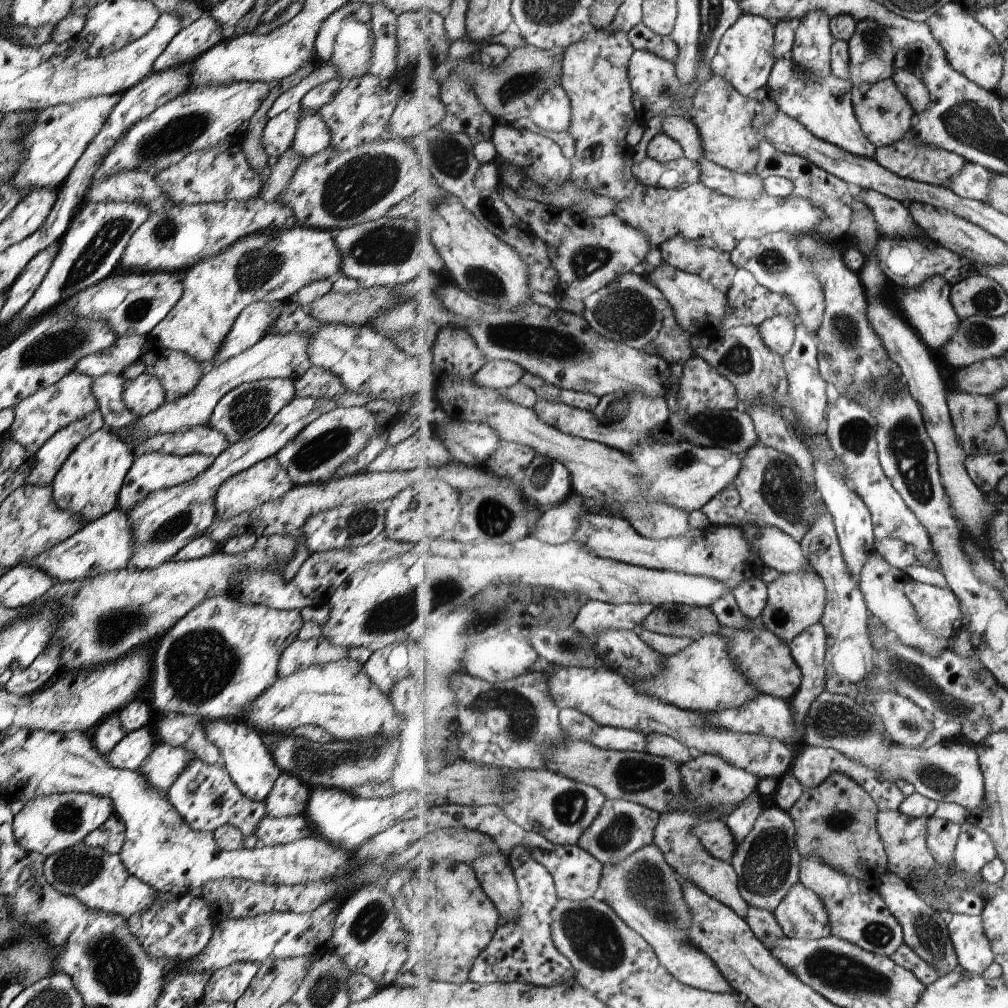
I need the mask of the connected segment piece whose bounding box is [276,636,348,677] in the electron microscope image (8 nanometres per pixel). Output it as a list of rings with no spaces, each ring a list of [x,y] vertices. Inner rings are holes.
[[[317,636],[302,641],[295,639],[279,655],[277,674],[286,677],[311,665],[322,665],[345,659],[348,649],[332,645],[325,637]]]

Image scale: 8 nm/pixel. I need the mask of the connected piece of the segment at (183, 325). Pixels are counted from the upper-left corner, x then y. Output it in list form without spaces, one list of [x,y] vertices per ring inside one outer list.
[[[297,225],[283,230],[253,233],[237,239],[211,258],[203,259],[180,273],[183,290],[175,306],[158,322],[148,338],[161,347],[181,351],[195,363],[207,369],[215,364],[214,354],[231,328],[237,315],[255,301],[281,301],[291,303],[293,295],[304,286],[317,280],[333,281],[340,272],[340,254],[334,243],[336,229],[319,230]]]

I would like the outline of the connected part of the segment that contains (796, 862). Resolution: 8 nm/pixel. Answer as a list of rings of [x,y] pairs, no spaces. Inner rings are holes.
[[[777,804],[775,807],[769,807],[759,815],[754,829],[738,844],[738,849],[731,862],[738,871],[739,890],[746,901],[771,912],[774,912],[783,899],[790,893],[790,890],[800,882],[800,868],[802,861],[801,853],[796,845],[796,826],[795,819],[791,813],[783,810]]]

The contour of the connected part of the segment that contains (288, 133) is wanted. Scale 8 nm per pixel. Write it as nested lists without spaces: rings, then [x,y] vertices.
[[[296,104],[266,121],[260,140],[267,156],[278,158],[290,147],[301,111],[301,107]]]

